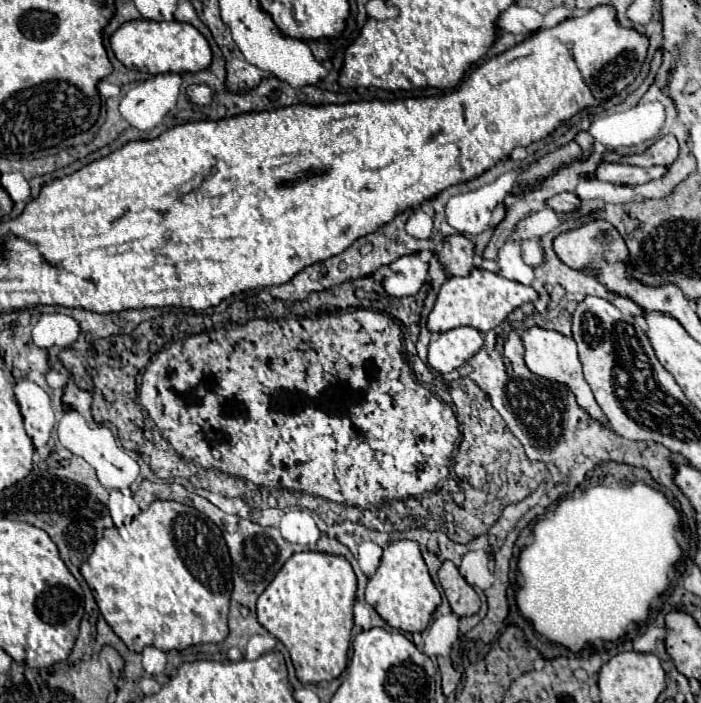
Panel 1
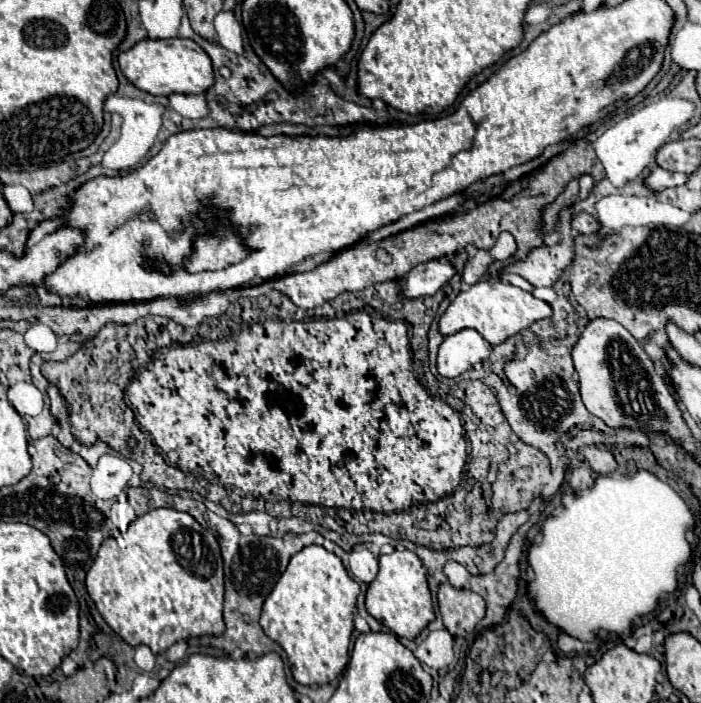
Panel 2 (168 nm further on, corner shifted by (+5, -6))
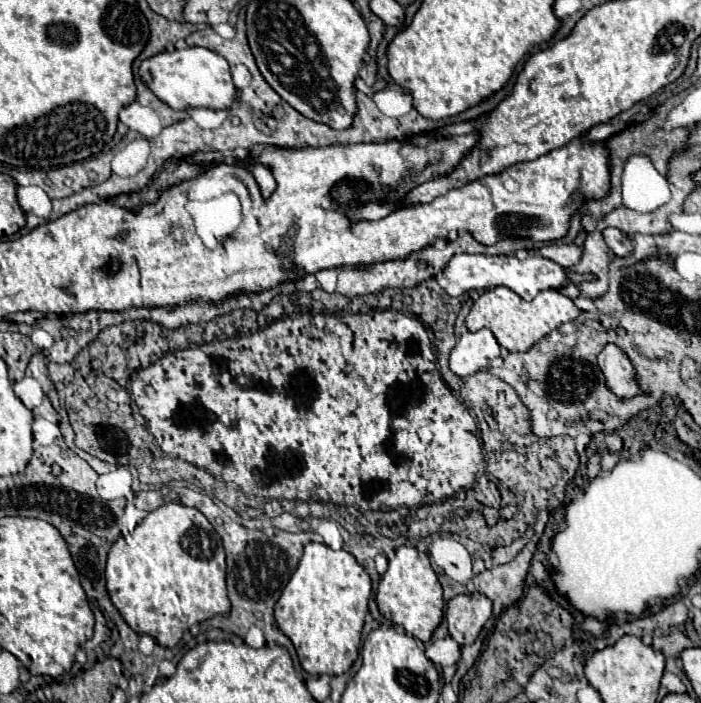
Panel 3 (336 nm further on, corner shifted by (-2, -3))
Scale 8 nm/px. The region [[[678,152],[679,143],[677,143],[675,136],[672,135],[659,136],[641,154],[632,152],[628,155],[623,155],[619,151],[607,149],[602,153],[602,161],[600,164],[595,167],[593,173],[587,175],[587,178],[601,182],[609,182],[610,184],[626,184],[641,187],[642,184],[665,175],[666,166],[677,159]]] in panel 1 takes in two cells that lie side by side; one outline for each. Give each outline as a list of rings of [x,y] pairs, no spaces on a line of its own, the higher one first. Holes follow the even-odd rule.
[[[664,135],[654,140],[653,144],[641,154],[632,152],[628,155],[623,155],[619,151],[607,149],[602,153],[602,161],[639,167],[666,167],[677,159],[678,152],[679,143],[677,143],[675,136]]]
[[[601,161],[593,173],[587,175],[588,179],[595,179],[610,184],[626,184],[641,187],[651,180],[665,175],[666,167],[650,166],[639,167],[620,163]]]

